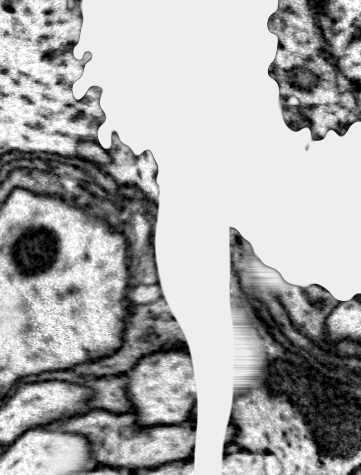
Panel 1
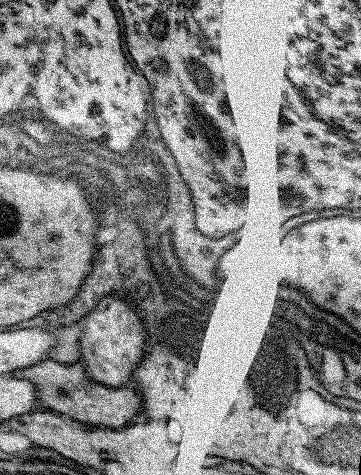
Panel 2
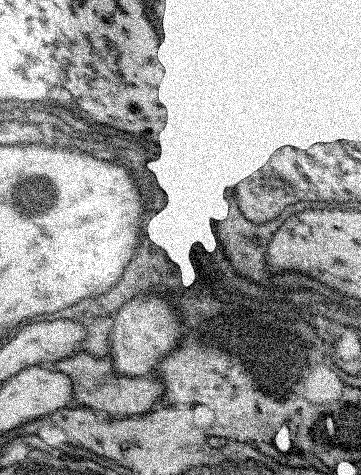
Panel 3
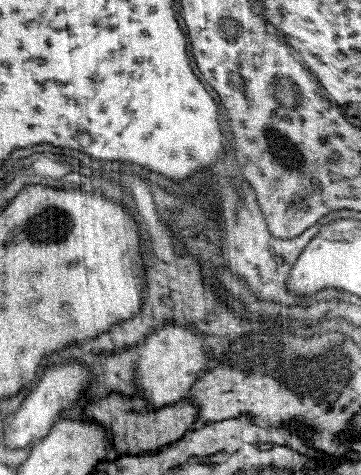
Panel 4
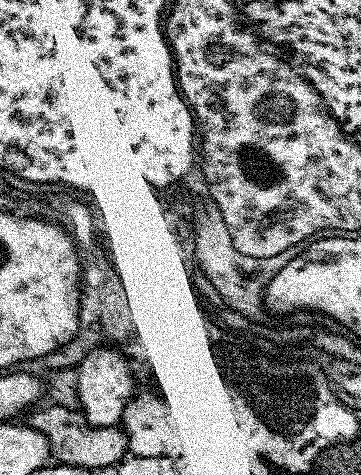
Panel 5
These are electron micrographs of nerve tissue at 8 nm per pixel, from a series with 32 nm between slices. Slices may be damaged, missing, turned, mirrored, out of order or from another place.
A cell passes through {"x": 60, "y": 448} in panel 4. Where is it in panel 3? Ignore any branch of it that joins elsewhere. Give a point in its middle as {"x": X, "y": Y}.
{"x": 32, "y": 393}

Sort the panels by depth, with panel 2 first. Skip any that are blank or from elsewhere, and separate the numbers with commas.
2, 3, 1, 5, 4

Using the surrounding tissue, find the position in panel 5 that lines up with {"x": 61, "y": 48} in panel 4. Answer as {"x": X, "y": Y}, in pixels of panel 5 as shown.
{"x": 27, "y": 56}

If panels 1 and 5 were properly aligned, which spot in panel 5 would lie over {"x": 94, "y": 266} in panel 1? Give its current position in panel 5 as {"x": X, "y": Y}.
{"x": 47, "y": 252}

